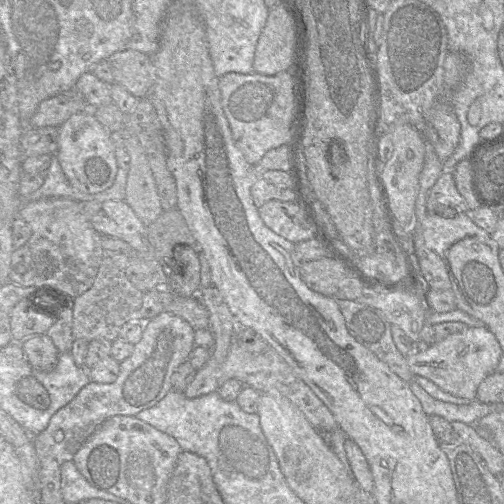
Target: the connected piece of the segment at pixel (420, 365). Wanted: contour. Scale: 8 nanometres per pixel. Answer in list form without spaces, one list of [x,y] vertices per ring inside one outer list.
[[[486,326],[468,327],[465,331],[450,334],[435,342],[425,351],[414,351],[406,356],[406,362],[414,376],[432,381],[453,396],[473,401],[480,383],[496,371],[502,354],[498,340]]]

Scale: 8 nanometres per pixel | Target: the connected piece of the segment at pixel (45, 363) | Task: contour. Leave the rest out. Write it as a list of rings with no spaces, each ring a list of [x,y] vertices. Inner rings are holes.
[[[46,334],[32,335],[21,346],[33,370],[49,372],[56,367],[60,353]]]

